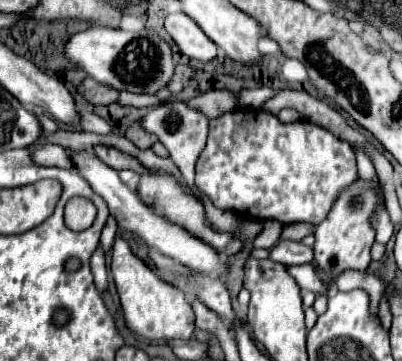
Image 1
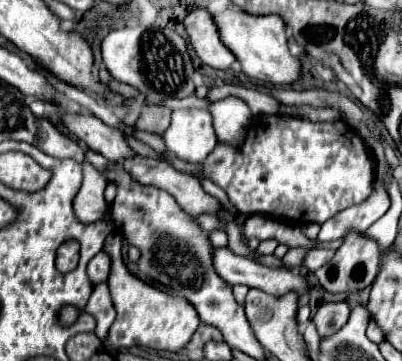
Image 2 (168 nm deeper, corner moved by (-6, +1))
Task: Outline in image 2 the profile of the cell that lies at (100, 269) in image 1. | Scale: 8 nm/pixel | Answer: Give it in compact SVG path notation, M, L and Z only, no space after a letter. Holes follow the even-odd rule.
M105 282L97 284L93 288L93 294L85 306L85 310L89 314L93 314L95 322L97 322L97 328L95 328L95 334L99 340L105 340L107 334L109 334L109 328L115 320L115 308L113 308L113 302L111 302L111 294L109 294L109 286Z

